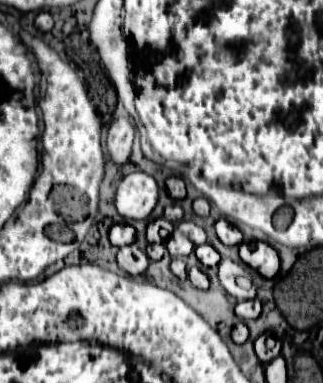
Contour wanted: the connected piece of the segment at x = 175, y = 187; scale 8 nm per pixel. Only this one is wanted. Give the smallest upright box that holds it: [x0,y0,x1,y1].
[165,176,186,200]

